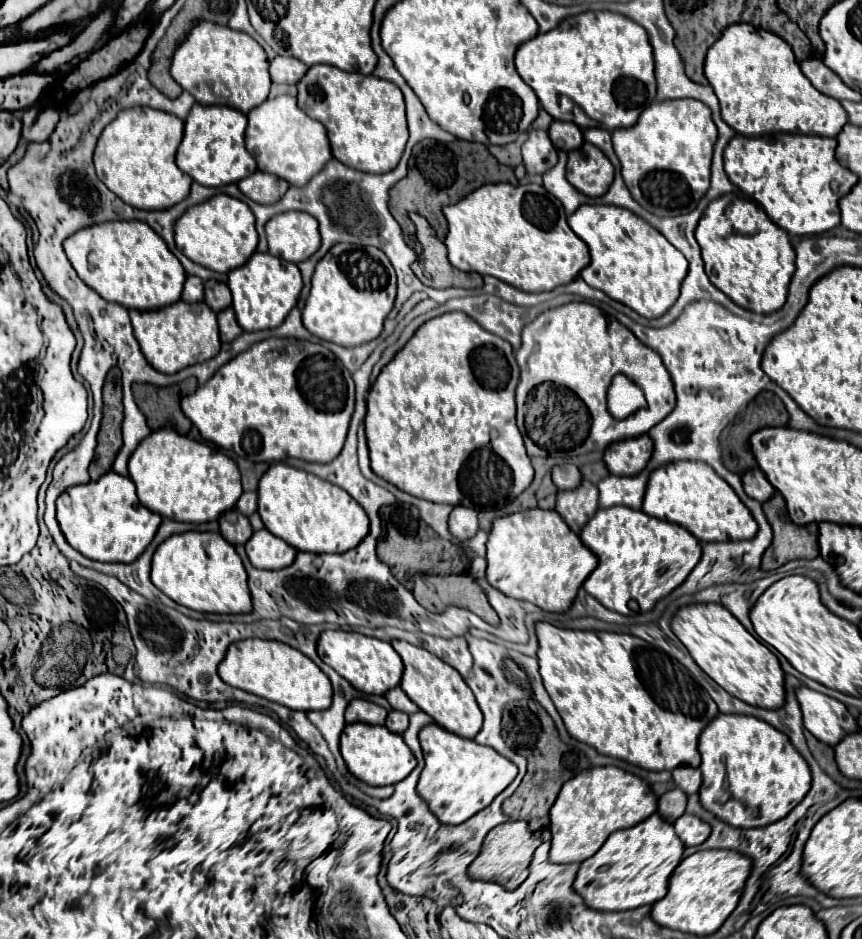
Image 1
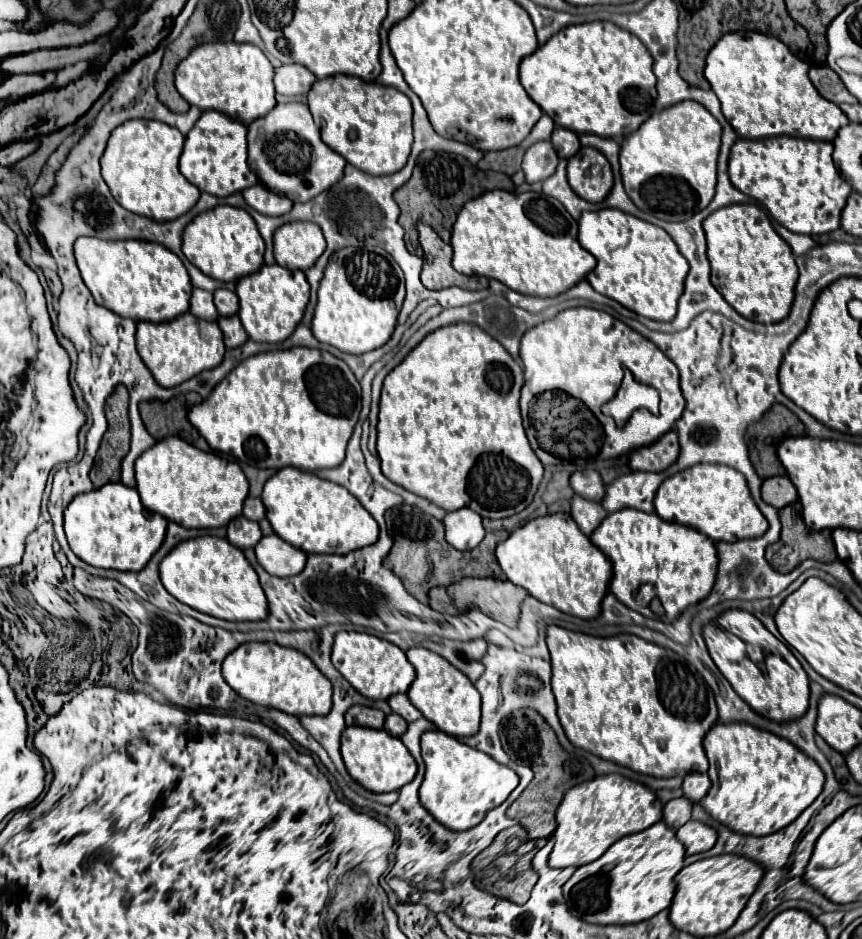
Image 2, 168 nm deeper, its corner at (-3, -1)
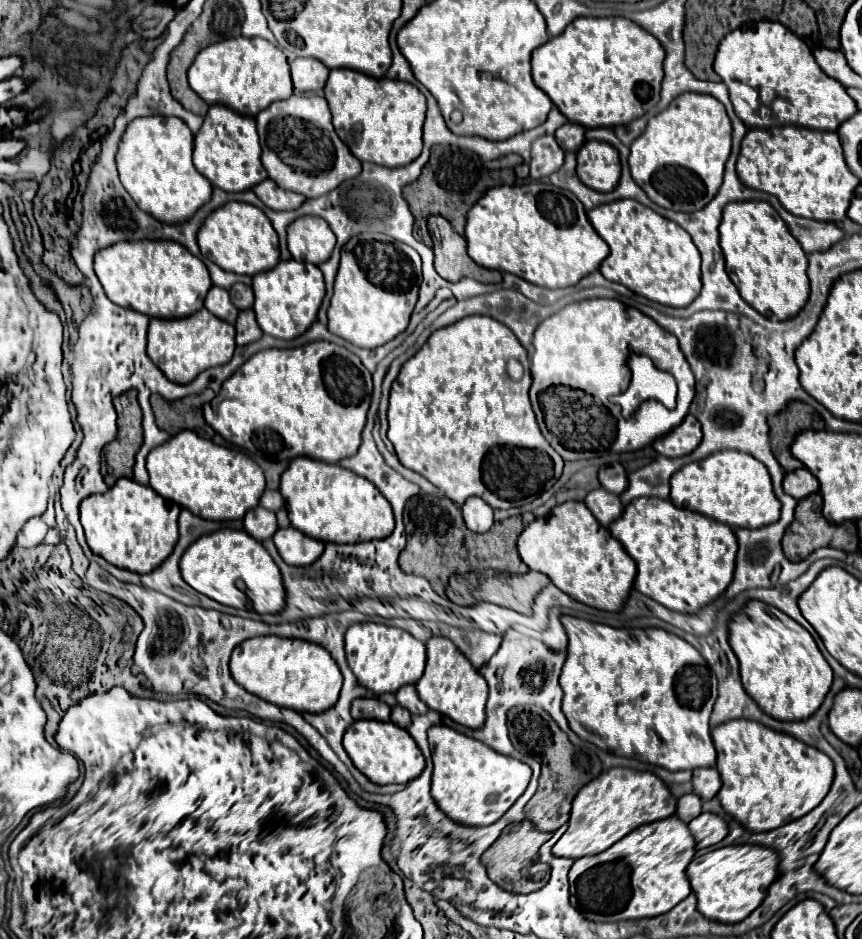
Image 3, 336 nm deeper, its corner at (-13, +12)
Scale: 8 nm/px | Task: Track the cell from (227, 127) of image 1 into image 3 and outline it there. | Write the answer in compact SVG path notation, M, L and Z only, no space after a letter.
M222 104L210 106L204 124L194 138L194 166L212 182L212 186L218 186L226 192L244 192L260 184L264 178L268 178L268 174L260 162L256 120Z

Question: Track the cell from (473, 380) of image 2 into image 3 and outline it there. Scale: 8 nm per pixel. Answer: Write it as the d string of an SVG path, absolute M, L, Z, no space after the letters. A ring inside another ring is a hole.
M466 316L464 320L452 324L452 326L446 326L446 328L440 328L436 330L428 342L422 346L420 352L416 352L400 370L398 378L394 380L392 384L392 392L390 392L390 408L388 408L388 440L394 444L396 448L396 456L398 460L402 462L402 466L422 474L426 480L430 480L438 490L442 490L452 502L456 504L464 504L466 498L470 496L480 496L486 504L490 504L492 508L502 508L502 510L508 510L508 508L514 508L514 506L524 506L528 502L532 502L536 496L540 496L540 492L548 490L554 486L554 482L560 478L562 474L562 468L564 468L564 460L560 458L560 454L546 442L546 438L540 434L540 428L536 424L536 418L534 418L534 412L532 412L532 405L528 400L528 390L530 390L532 384L532 376L530 371L530 360L528 360L528 354L526 350L522 348L522 344L518 342L518 338L500 322L496 322L494 318L490 316ZM510 358L516 358L522 362L524 366L524 378L514 382L508 374L506 374L506 364Z

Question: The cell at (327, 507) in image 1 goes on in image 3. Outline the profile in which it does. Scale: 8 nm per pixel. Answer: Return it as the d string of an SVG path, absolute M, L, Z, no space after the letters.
M294 458L282 474L280 492L284 494L292 526L316 540L334 544L356 544L380 540L392 534L394 514L390 502L366 478L338 466L310 458Z

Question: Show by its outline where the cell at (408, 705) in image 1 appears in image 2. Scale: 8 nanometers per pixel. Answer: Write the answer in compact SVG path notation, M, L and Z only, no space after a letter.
M406 693L392 695L392 697L388 699L388 705L392 707L392 711L394 711L394 713L402 715L408 723L412 723L412 721L416 721L416 719L420 719L420 717L422 717L422 713L412 705L412 701L408 699L408 695L406 695Z

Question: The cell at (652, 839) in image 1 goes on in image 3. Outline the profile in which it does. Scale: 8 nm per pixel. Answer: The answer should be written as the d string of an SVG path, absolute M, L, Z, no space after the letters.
M680 818L644 824L608 850L578 858L570 868L570 902L592 922L642 920L666 914L692 890L686 866L694 856L694 838Z

